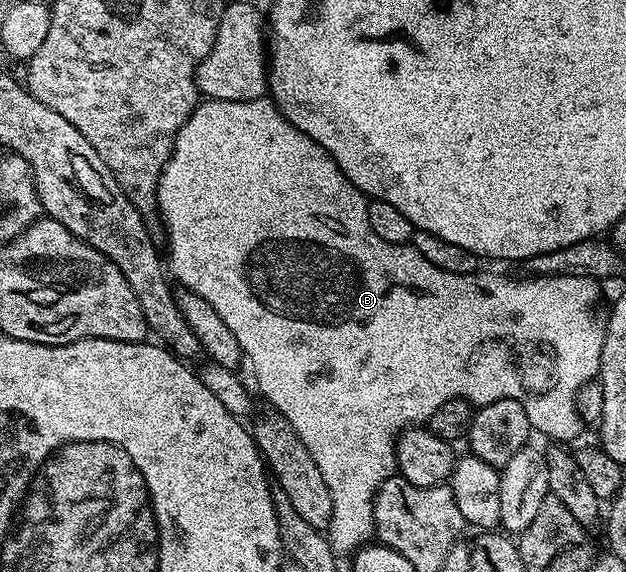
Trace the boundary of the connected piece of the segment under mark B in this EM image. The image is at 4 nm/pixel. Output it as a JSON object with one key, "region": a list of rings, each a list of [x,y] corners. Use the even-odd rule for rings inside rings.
{"region":[[[257,97],[254,101],[211,101],[206,99],[197,105],[192,111],[192,115],[184,123],[184,127],[180,127],[180,131],[176,135],[170,158],[158,180],[158,192],[156,194],[156,209],[159,214],[162,212],[162,221],[166,224],[167,250],[165,249],[165,252],[168,254],[169,276],[175,282],[178,280],[185,292],[200,295],[200,299],[204,299],[208,303],[212,303],[212,307],[216,307],[216,315],[220,315],[220,319],[224,319],[228,331],[232,331],[232,335],[236,335],[236,343],[240,343],[243,358],[248,359],[248,365],[250,361],[251,367],[254,368],[254,381],[258,384],[259,391],[274,404],[271,405],[273,412],[284,415],[284,419],[288,419],[288,423],[292,423],[296,435],[300,435],[300,443],[304,443],[304,447],[308,447],[312,459],[316,459],[316,467],[320,467],[320,475],[324,475],[324,483],[328,483],[328,492],[332,495],[332,519],[328,530],[328,540],[330,546],[334,548],[335,554],[338,555],[357,553],[375,536],[374,492],[382,486],[384,479],[395,476],[398,463],[398,436],[403,429],[418,427],[429,422],[432,411],[436,411],[436,407],[440,407],[440,403],[448,403],[448,399],[459,397],[475,407],[496,403],[500,399],[516,399],[524,407],[524,411],[528,415],[530,428],[535,434],[543,433],[544,436],[551,437],[549,440],[554,443],[570,443],[566,441],[572,440],[584,428],[583,419],[577,409],[577,393],[585,384],[593,382],[599,376],[600,355],[604,351],[604,339],[606,338],[603,322],[601,320],[598,322],[598,317],[594,314],[594,304],[598,301],[599,285],[595,278],[581,277],[580,275],[556,275],[555,277],[522,275],[522,278],[517,281],[514,277],[501,277],[498,273],[485,273],[485,271],[476,273],[440,271],[440,267],[436,267],[436,263],[428,263],[428,259],[424,259],[424,255],[420,255],[420,251],[416,251],[413,244],[393,245],[384,239],[380,239],[380,235],[376,235],[376,231],[372,231],[372,223],[368,223],[367,204],[367,198],[347,179],[344,171],[340,171],[340,167],[334,162],[332,155],[328,155],[328,151],[324,151],[324,147],[320,147],[320,143],[312,140],[307,133],[292,127],[292,123],[288,123],[288,119],[274,104],[273,100],[266,97]]]}

